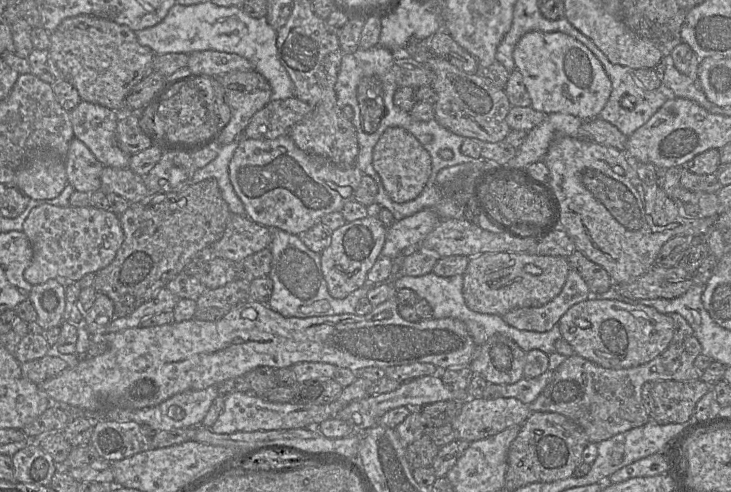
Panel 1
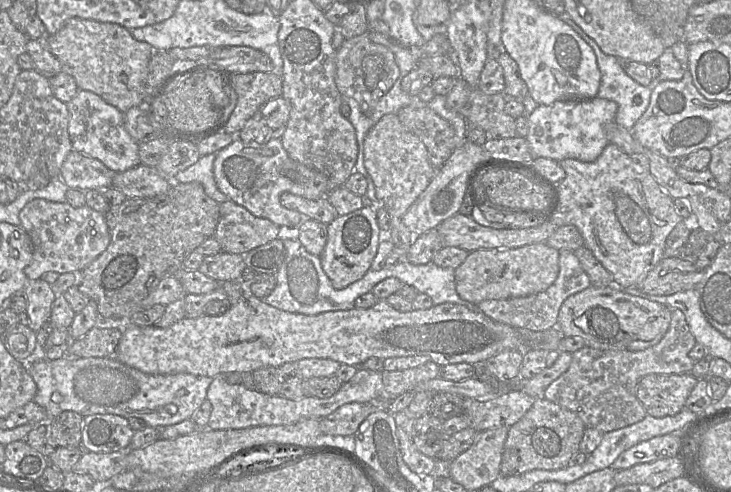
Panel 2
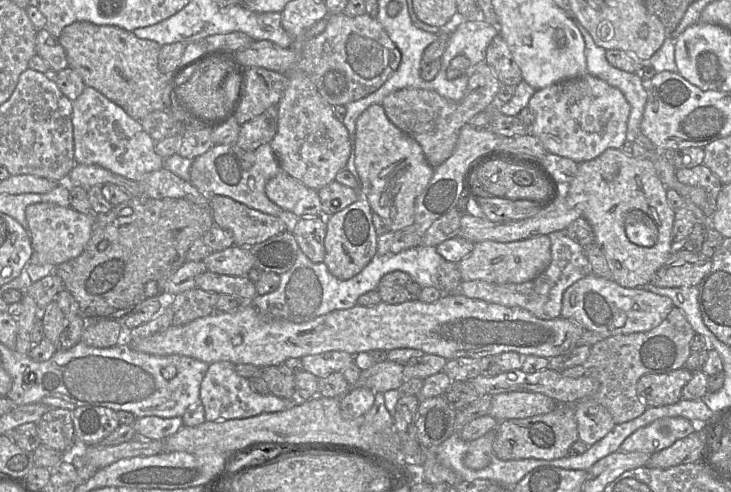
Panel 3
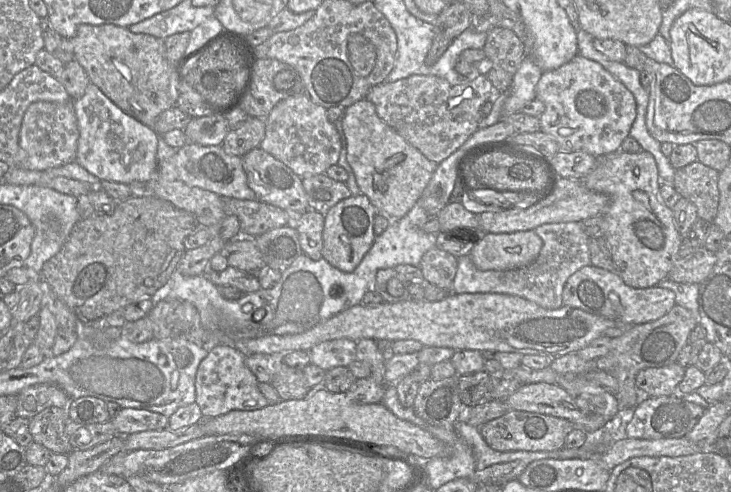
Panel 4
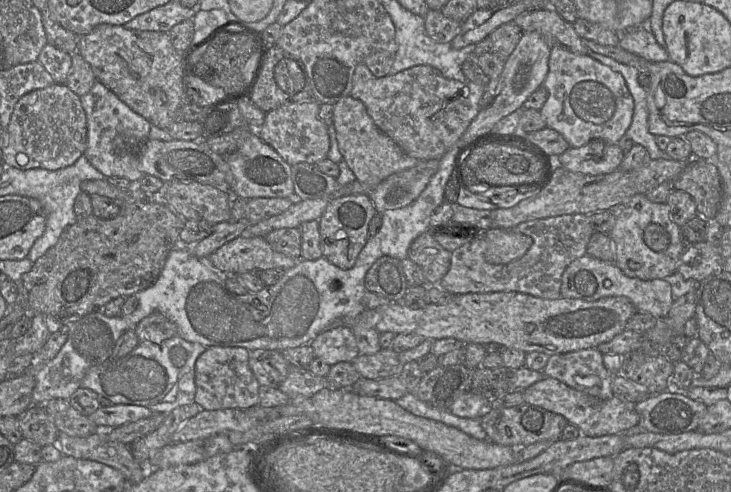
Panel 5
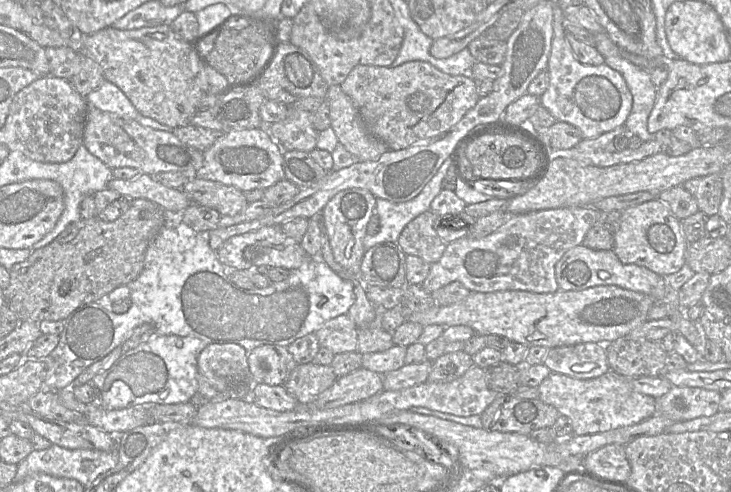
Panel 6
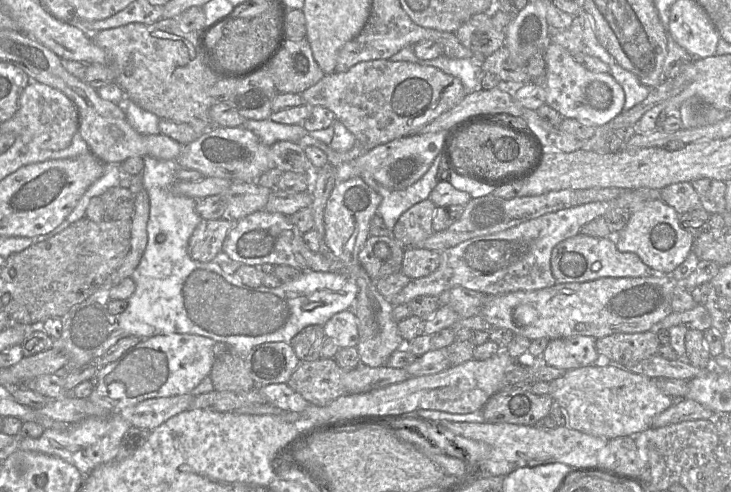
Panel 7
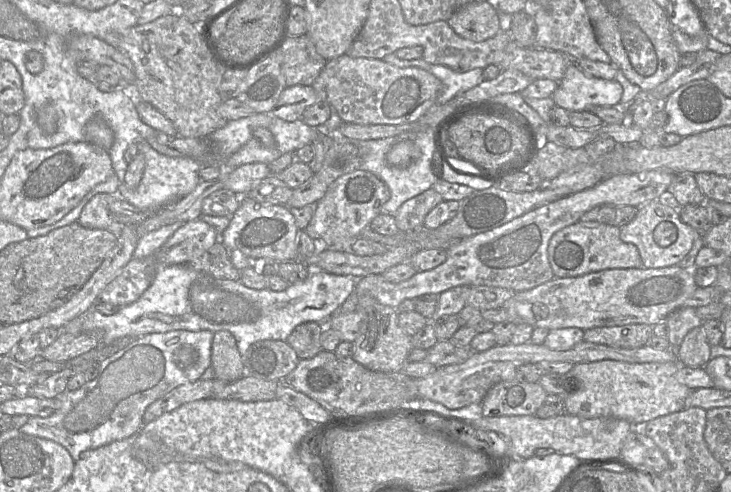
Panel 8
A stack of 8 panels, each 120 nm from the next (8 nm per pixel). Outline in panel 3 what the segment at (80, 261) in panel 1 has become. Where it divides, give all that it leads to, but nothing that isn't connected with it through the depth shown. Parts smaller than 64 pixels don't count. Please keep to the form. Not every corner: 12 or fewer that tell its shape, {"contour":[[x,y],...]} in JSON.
{"contour":[[53,203],[26,207],[30,262],[79,256],[94,214]]}

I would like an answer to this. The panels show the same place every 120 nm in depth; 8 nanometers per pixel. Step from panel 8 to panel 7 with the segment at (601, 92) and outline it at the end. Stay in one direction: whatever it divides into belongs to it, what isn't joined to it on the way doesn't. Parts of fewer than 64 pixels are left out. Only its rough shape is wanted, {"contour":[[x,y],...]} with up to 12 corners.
{"contour":[[550,42],[545,103],[564,118],[599,127],[623,111],[610,73],[577,63]]}

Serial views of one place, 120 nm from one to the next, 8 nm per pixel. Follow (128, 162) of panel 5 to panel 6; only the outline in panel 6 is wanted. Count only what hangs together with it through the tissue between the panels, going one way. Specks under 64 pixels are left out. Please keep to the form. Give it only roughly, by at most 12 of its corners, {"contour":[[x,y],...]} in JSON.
{"contour":[[106,80],[85,98],[90,107],[136,120],[140,114]]}

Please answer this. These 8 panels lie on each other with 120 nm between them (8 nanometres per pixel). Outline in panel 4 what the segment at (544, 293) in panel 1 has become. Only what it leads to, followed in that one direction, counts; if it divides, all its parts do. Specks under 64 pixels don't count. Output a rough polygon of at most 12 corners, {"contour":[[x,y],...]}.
{"contour":[[534,230],[482,233],[469,256],[479,270],[534,262]]}

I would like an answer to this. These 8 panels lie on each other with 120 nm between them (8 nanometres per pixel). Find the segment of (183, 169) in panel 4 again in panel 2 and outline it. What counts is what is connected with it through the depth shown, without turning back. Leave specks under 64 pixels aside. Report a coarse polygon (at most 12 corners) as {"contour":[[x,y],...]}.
{"contour":[[236,137],[217,153],[218,188],[283,232],[309,218],[281,194],[329,194],[328,177],[281,139]]}

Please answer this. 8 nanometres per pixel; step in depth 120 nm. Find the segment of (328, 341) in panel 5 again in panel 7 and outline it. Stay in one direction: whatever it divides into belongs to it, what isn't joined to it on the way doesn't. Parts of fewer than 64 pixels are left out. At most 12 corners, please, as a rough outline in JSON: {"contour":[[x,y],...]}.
{"contour":[[353,309],[334,314],[322,327],[339,348],[357,346]]}

